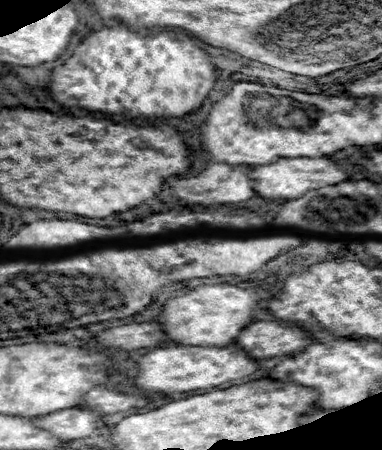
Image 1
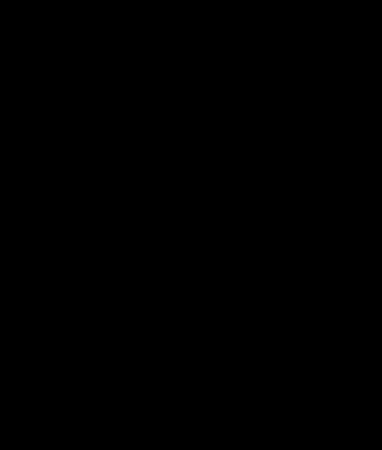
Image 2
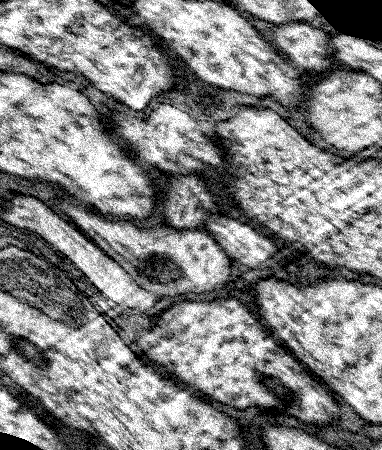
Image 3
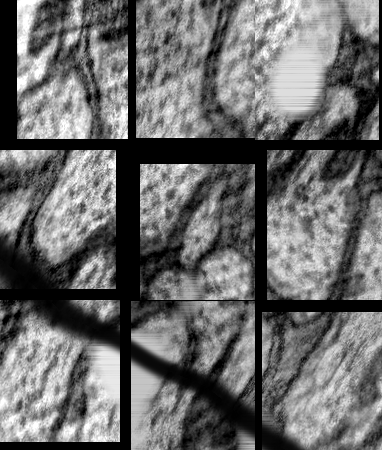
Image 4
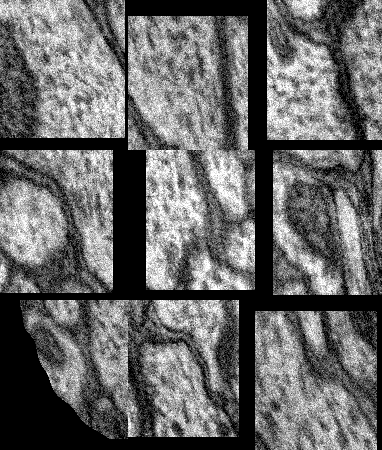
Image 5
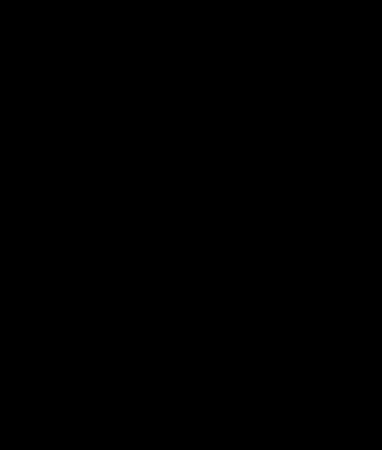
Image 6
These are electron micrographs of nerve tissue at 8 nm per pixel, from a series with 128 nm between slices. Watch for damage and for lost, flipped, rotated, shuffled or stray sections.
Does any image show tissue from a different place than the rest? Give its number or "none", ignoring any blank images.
none

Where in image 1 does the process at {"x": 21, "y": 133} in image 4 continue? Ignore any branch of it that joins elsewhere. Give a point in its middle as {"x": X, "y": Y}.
{"x": 211, "y": 315}

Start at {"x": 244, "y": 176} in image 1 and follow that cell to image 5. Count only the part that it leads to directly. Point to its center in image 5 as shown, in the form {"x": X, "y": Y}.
{"x": 226, "y": 173}

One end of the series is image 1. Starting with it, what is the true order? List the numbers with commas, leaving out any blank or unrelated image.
1, 5, 3, 4

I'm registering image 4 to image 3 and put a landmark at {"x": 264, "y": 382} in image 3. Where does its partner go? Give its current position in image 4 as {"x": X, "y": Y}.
{"x": 332, "y": 183}

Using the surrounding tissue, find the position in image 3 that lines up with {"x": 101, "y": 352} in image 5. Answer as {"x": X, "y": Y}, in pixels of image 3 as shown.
{"x": 227, "y": 27}

